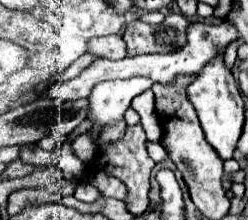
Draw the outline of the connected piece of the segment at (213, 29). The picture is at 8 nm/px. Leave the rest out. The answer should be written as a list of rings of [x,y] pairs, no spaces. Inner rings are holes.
[[[194,23],[188,29],[188,43],[186,47],[182,47],[180,51],[174,53],[164,53],[164,55],[138,55],[138,57],[126,57],[120,61],[108,61],[108,59],[96,59],[90,67],[86,67],[78,77],[70,79],[70,81],[58,81],[48,87],[48,97],[58,99],[63,103],[66,101],[74,101],[74,99],[82,99],[88,95],[88,91],[100,83],[100,81],[108,81],[108,79],[130,79],[130,77],[148,77],[154,83],[174,83],[174,79],[178,75],[194,75],[196,71],[200,71],[200,67],[204,67],[204,63],[208,63],[208,59],[216,57],[218,53],[224,51],[224,29],[226,23],[222,25],[208,25],[208,23]]]

